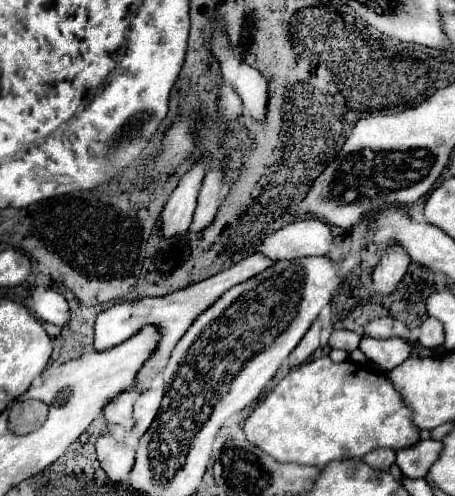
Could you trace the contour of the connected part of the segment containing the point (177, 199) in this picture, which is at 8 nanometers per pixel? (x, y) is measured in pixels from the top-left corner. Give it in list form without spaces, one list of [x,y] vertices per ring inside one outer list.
[[[195,163],[179,181],[177,189],[171,193],[163,213],[161,213],[161,237],[163,239],[177,239],[187,233],[201,181],[205,177],[205,163]]]

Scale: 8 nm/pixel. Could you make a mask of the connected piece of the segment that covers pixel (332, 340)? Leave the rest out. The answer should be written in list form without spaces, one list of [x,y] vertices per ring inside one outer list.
[[[333,331],[329,337],[329,345],[333,349],[345,349],[351,353],[359,347],[359,339],[361,339],[361,335],[353,333],[353,331]]]

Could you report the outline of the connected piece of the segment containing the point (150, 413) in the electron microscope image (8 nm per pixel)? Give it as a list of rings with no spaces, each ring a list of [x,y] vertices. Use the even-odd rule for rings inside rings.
[[[149,389],[145,393],[139,395],[139,399],[133,405],[133,419],[135,419],[135,431],[143,435],[143,431],[151,425],[151,421],[155,419],[159,405],[161,405],[163,393]]]

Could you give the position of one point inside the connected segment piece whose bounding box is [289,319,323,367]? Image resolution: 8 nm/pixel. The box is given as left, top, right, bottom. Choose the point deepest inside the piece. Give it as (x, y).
(307, 345)

